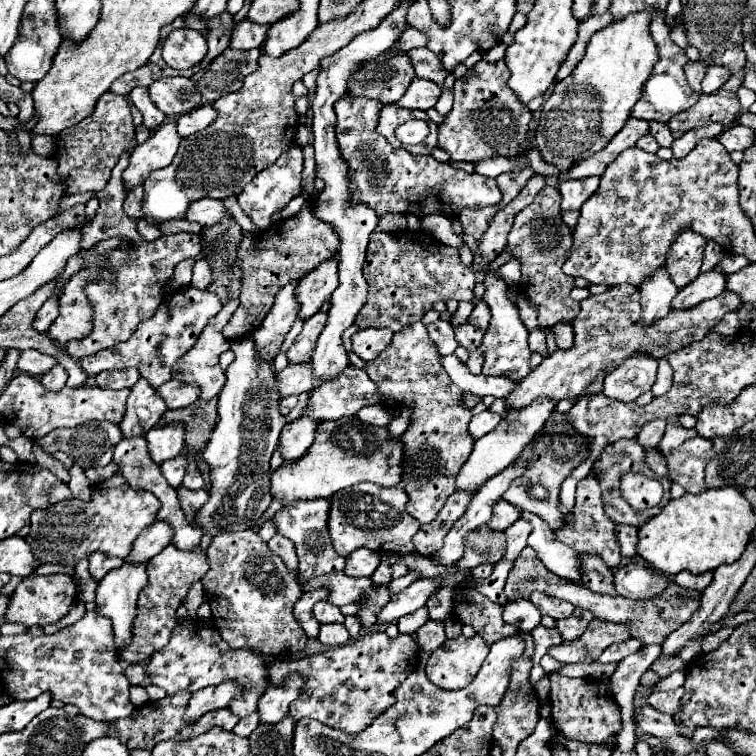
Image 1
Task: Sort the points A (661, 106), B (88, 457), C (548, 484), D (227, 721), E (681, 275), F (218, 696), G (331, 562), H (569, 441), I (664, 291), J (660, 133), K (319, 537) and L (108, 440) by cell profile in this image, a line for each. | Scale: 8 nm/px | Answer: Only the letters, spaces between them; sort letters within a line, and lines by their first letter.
A
B L
C H
D
E
F
G K
I
J

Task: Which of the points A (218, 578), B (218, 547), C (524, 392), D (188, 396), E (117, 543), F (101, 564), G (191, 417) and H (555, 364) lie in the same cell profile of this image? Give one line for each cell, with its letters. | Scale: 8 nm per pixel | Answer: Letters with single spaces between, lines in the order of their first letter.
A B
C H
D
E
F
G

